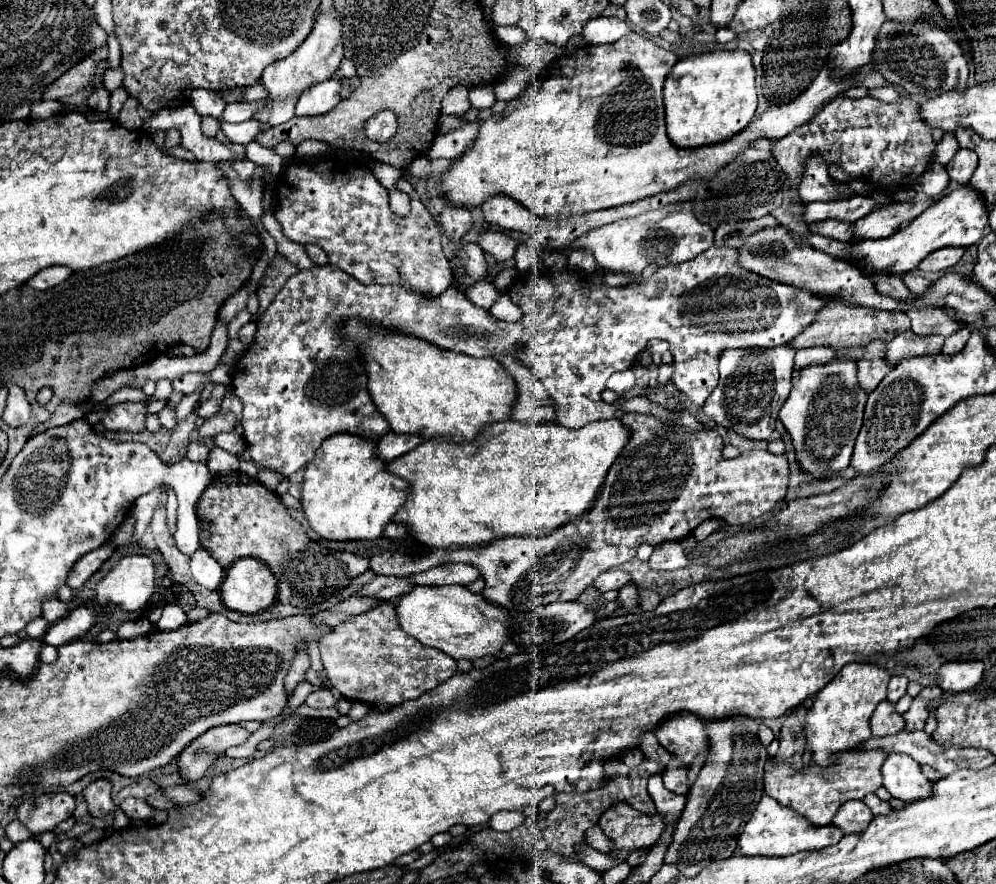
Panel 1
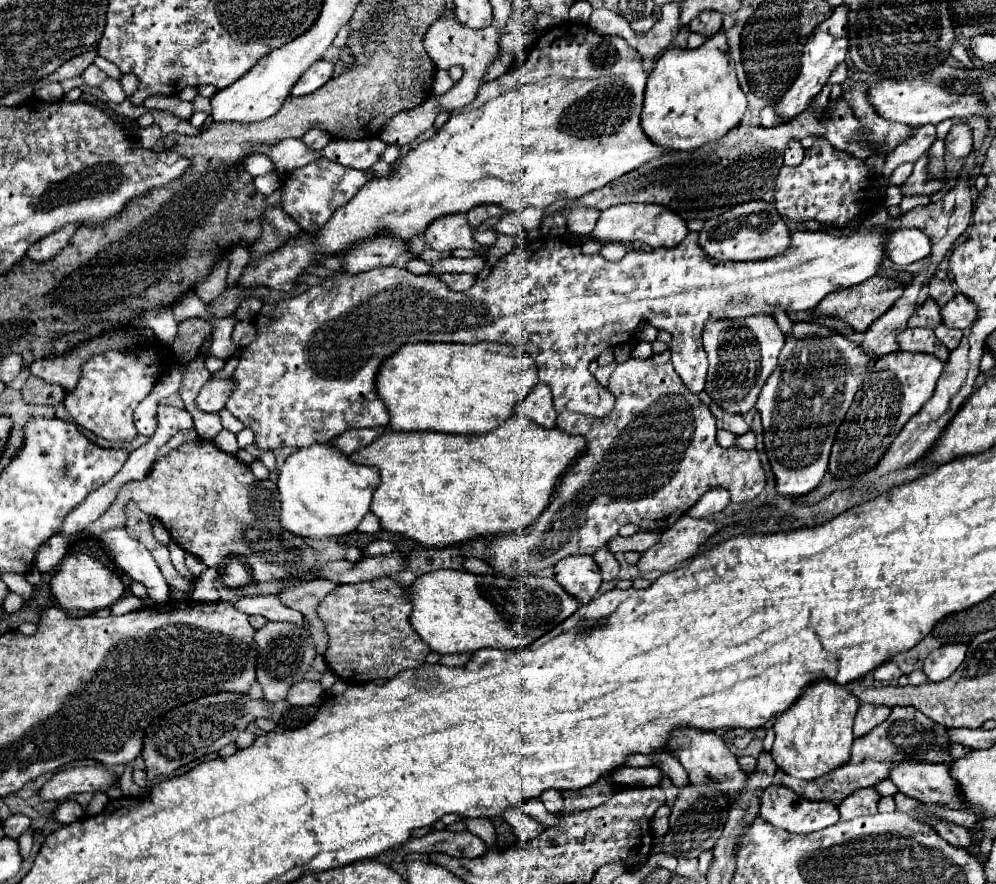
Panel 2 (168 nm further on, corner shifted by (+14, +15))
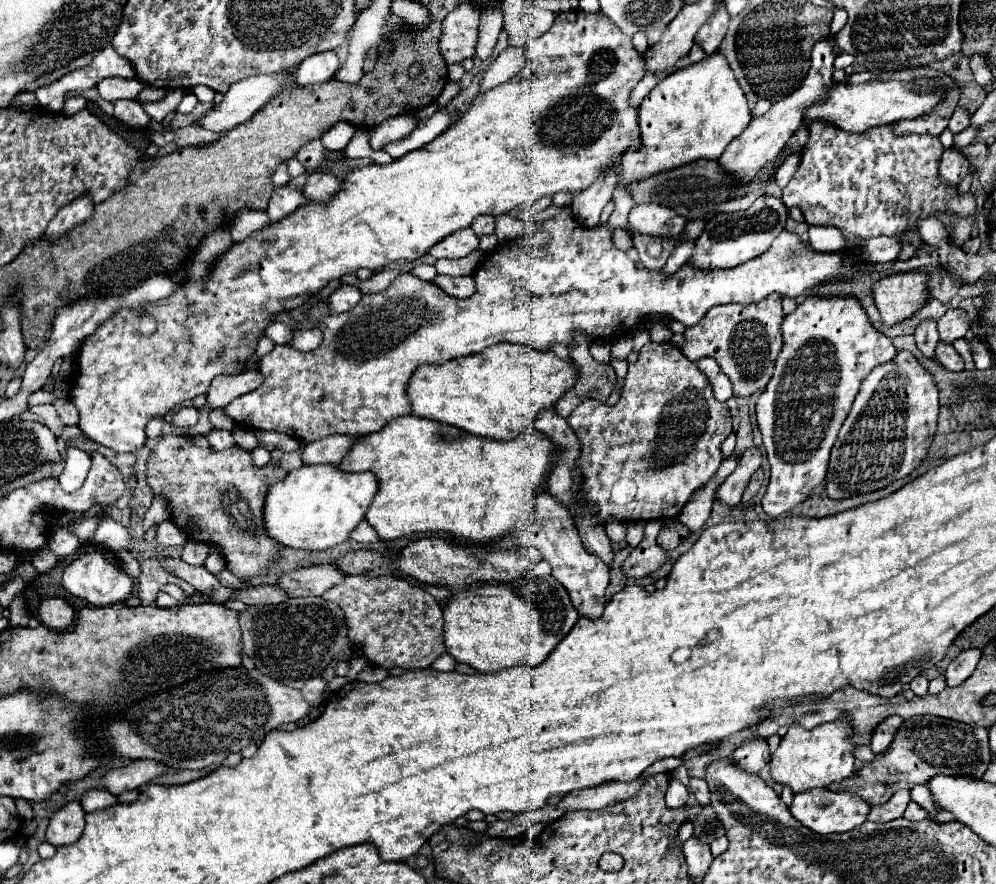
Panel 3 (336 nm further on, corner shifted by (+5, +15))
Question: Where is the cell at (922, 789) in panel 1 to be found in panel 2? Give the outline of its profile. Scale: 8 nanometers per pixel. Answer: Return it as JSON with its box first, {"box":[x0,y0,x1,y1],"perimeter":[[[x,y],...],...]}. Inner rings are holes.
{"box":[888,760,962,808],"perimeter":[[[904,760],[904,764],[892,764],[888,778],[902,794],[918,802],[948,804],[950,808],[962,806],[956,784],[952,784],[954,780],[950,778],[946,764]]]}

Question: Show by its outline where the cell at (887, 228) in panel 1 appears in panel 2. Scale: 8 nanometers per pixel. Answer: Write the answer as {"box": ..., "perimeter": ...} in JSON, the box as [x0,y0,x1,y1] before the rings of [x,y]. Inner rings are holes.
{"box":[898,156,944,196],"perimeter":[[[920,156],[914,164],[914,172],[910,174],[910,178],[902,186],[898,186],[902,196],[932,196],[942,188],[944,178],[930,178],[926,172],[926,164],[928,158]]]}

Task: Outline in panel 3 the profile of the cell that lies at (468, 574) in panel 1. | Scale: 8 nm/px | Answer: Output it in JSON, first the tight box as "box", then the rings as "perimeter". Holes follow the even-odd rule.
{"box":[277,564,347,596],"perimeter":[[[315,564],[309,568],[297,568],[293,572],[285,572],[279,576],[277,584],[285,594],[291,596],[321,596],[331,586],[343,582],[347,576],[335,572],[335,566]]]}

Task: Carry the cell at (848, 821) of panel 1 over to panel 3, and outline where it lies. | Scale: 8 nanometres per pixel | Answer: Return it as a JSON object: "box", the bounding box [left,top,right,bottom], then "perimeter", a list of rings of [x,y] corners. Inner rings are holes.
{"box":[867,790,911,822],"perimeter":[[[901,790],[889,802],[879,804],[879,806],[873,806],[867,820],[871,820],[871,822],[889,822],[889,820],[901,818],[909,802],[911,802],[909,790]]]}

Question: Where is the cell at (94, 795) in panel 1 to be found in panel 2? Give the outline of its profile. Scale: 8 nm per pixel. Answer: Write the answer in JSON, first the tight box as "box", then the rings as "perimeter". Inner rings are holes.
{"box":[54,802,84,824],"perimeter":[[[62,802],[58,806],[58,810],[54,812],[54,816],[56,816],[56,820],[60,824],[70,824],[70,822],[82,818],[84,816],[84,810],[82,810],[82,806],[78,802]]]}

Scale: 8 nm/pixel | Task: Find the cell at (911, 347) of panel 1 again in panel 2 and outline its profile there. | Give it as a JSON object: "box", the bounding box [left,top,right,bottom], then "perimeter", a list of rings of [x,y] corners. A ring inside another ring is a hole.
{"box":[898,328,950,360],"perimeter":[[[906,328],[904,332],[898,334],[898,344],[900,344],[900,350],[926,352],[926,354],[940,356],[942,360],[946,360],[950,354],[948,348],[938,344],[934,330],[930,330],[930,328]]]}

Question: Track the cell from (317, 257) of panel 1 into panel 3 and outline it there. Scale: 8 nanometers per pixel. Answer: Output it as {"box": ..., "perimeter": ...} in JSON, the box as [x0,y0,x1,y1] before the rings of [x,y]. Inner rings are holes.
{"box":[267,184,307,222],"perimeter":[[[289,184],[277,186],[273,190],[273,194],[271,194],[267,214],[269,214],[271,222],[279,222],[287,214],[291,214],[297,208],[301,208],[303,204],[307,204],[307,200],[305,200],[305,194],[303,194],[301,188],[291,188]]]}

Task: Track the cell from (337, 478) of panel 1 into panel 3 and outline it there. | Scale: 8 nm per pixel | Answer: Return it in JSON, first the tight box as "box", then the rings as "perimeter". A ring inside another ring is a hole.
{"box":[263,464,377,550],"perimeter":[[[331,464],[301,466],[299,470],[289,472],[285,480],[279,480],[267,488],[265,508],[263,508],[267,536],[271,536],[273,540],[279,540],[279,544],[287,546],[287,548],[329,550],[329,548],[349,540],[349,534],[353,532],[353,528],[365,518],[365,512],[367,512],[375,492],[377,492],[377,480],[371,472],[345,474],[345,472],[339,472],[339,468],[331,466]]]}

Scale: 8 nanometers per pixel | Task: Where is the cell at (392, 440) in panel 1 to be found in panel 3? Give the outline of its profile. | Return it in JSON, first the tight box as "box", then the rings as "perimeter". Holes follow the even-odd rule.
{"box":[301,436,355,466],"perimeter":[[[327,436],[317,442],[309,442],[301,452],[301,460],[305,466],[315,466],[315,464],[337,466],[353,442],[355,438],[349,436]]]}

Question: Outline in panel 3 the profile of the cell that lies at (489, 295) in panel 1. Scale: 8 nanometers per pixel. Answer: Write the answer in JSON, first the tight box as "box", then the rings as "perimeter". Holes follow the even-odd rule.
{"box":[433,276,475,298],"perimeter":[[[435,276],[433,284],[437,284],[445,294],[453,298],[469,298],[475,292],[475,280],[473,276]]]}

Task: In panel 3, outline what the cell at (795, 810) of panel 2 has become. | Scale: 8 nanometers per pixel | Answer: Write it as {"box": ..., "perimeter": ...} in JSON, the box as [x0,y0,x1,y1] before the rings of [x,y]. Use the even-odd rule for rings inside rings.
{"box":[791,788,869,834],"perimeter":[[[811,788],[807,792],[795,794],[793,804],[791,804],[791,814],[809,830],[817,834],[843,834],[849,832],[857,826],[861,826],[867,820],[869,814],[869,804],[861,800],[861,796],[851,794],[851,792],[833,792],[829,788]]]}

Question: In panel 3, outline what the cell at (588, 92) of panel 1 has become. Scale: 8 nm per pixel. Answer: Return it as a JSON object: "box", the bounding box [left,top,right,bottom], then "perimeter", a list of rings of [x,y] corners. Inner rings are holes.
{"box":[69,10,645,452],"perimeter":[[[581,10],[559,12],[555,16],[553,26],[543,36],[539,36],[535,42],[531,42],[527,46],[525,68],[517,76],[513,76],[509,82],[479,94],[473,100],[473,104],[469,106],[469,110],[443,136],[437,136],[437,140],[425,144],[425,148],[413,150],[413,152],[401,156],[399,160],[393,160],[391,164],[369,164],[363,168],[349,170],[347,174],[341,176],[341,188],[329,202],[325,202],[325,204],[311,202],[311,204],[315,204],[313,210],[297,208],[297,212],[293,212],[293,216],[289,216],[289,220],[281,220],[281,224],[269,224],[263,230],[253,232],[243,242],[233,244],[233,248],[229,252],[225,252],[225,256],[219,256],[217,262],[213,262],[213,268],[209,268],[209,276],[205,276],[205,280],[201,280],[201,284],[183,282],[181,288],[177,288],[177,292],[173,292],[173,296],[169,296],[169,300],[159,300],[157,304],[149,304],[147,310],[151,310],[153,316],[157,318],[157,332],[153,336],[135,334],[129,328],[129,318],[135,318],[135,314],[137,314],[137,312],[131,312],[129,308],[123,308],[121,312],[115,312],[109,320],[105,320],[105,324],[101,324],[101,328],[97,328],[97,332],[93,332],[91,336],[87,336],[83,340],[83,344],[81,344],[83,348],[79,348],[79,354],[75,360],[77,372],[69,380],[69,388],[71,388],[69,400],[79,410],[79,428],[83,430],[85,436],[95,440],[97,444],[103,444],[115,452],[133,452],[145,444],[145,440],[147,440],[145,426],[151,418],[163,418],[165,414],[179,408],[183,402],[193,400],[199,394],[205,394],[215,376],[241,374],[243,364],[255,354],[259,338],[265,336],[265,328],[271,324],[271,318],[283,310],[293,310],[293,308],[301,306],[301,302],[309,296],[317,296],[317,292],[321,288],[325,288],[331,280],[337,280],[345,274],[355,274],[359,268],[377,270],[377,268],[381,268],[389,262],[401,260],[401,258],[415,262],[423,254],[427,254],[429,248],[435,246],[445,236],[471,226],[471,222],[481,214],[501,216],[517,206],[531,206],[541,196],[557,194],[561,190],[571,190],[577,194],[583,188],[587,188],[589,184],[593,184],[595,180],[603,178],[603,168],[607,164],[617,162],[629,146],[639,144],[637,142],[639,140],[639,136],[637,136],[639,134],[637,110],[629,106],[629,92],[643,78],[643,64],[645,64],[643,54],[635,52],[635,48],[631,44],[631,36],[623,34],[603,12],[595,12],[595,14],[587,14]]]}

